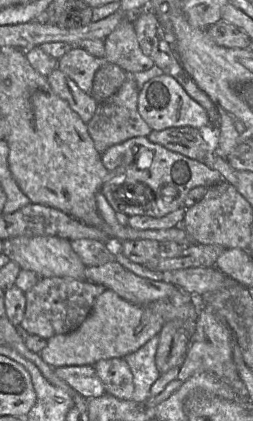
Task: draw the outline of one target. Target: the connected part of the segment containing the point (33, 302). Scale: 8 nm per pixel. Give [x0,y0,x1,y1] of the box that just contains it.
[20,278,107,340]

